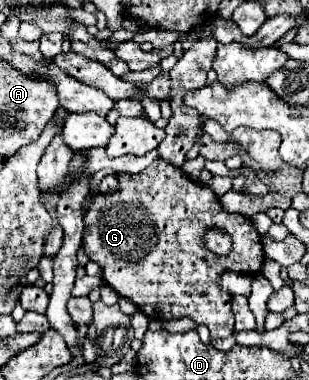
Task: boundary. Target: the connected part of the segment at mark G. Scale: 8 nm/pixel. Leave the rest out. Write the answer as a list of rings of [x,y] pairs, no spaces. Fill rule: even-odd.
[[[160,158],[140,174],[120,174],[118,182],[120,188],[108,196],[98,194],[92,204],[92,216],[84,216],[84,250],[90,260],[102,266],[104,282],[110,284],[120,296],[132,300],[148,318],[164,322],[188,316],[196,324],[208,326],[212,338],[228,338],[234,332],[234,314],[230,306],[232,296],[216,286],[216,278],[226,270],[252,276],[258,274],[264,262],[264,252],[256,228],[248,218],[226,212],[208,188],[192,182],[180,168]],[[206,228],[224,228],[234,240],[232,254],[216,256],[208,252],[202,244],[202,232]]]

